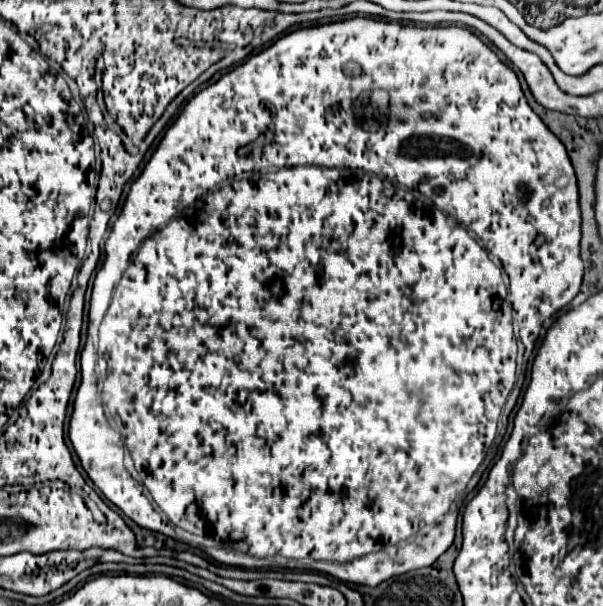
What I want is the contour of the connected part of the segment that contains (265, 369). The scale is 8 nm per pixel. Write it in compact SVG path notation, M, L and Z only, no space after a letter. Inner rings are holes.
M353 16L353 18L345 18L345 20L337 20L337 22L329 22L329 24L321 24L321 26L313 26L313 28L301 28L301 30L295 30L295 32L289 32L289 34L285 34L285 36L281 36L281 38L279 38L279 40L277 40L277 42L273 42L273 44L271 44L271 46L269 46L269 48L265 48L265 50L263 50L263 52L259 52L259 54L253 54L253 56L251 56L251 58L249 58L249 60L247 60L247 62L243 62L243 64L239 64L239 66L237 66L237 68L233 68L233 72L227 72L227 74L223 74L223 76L221 76L221 78L219 78L219 80L217 80L217 82L215 82L215 84L211 84L211 86L207 86L207 88L205 88L205 90L201 90L201 92L199 92L199 94L197 94L197 96L193 96L193 98L191 98L191 100L189 100L189 102L187 102L187 106L185 106L185 108L183 108L183 112L181 112L181 114L179 114L179 116L177 116L177 120L175 120L175 122L173 122L173 124L171 124L171 126L169 126L169 130L167 130L167 132L165 132L165 136L163 136L163 140L161 140L161 144L159 144L159 146L157 146L157 150L155 150L155 152L153 152L153 156L151 156L151 160L149 160L149 162L147 162L147 166L145 166L145 170L143 170L143 172L141 172L141 176L139 176L139 178L137 178L137 180L135 180L135 182L133 182L133 184L131 184L131 190L129 190L129 194L127 194L127 200L125 200L125 204L123 204L123 208L121 208L121 214L119 214L119 216L117 216L117 220L115 220L115 224L113 224L113 230L111 230L111 234L109 234L109 238L107 238L107 242L105 242L105 262L103 262L103 266L101 266L101 270L99 270L99 272L97 272L97 276L95 276L95 284L93 284L93 294L91 294L91 310L89 310L89 336L87 336L87 344L85 344L85 350L83 350L83 352L81 352L81 386L79 386L79 390L77 390L77 396L75 396L75 404L73 404L73 416L71 416L71 422L69 422L69 440L71 440L71 444L73 444L73 448L75 448L75 452L77 452L77 456L79 456L79 460L81 460L81 464L83 464L83 468L85 468L85 472L87 472L87 476L89 476L89 478L91 478L91 480L93 480L93 482L95 482L95 486L97 486L97 488L99 488L99 490L101 490L101 492L103 492L103 496L105 496L105 498L107 498L107 500L111 500L111 502L113 502L113 504L115 504L115 506L119 506L119 508L121 508L121 510L123 510L123 514L125 514L125 516L129 516L129 518L131 518L131 520L133 520L133 522L135 522L135 524L139 524L139 526L141 526L141 528L146 528L146 529L149 529L149 530L159 530L159 532L163 532L163 534L167 534L167 537L170 537L170 538L173 538L173 539L175 539L175 540L177 540L177 539L176 539L176 530L175 530L175 526L177 526L177 528L183 528L183 530L187 530L187 532L191 532L191 534L199 534L199 536L207 536L207 538L215 538L215 540L217 540L217 542L219 542L219 546L215 546L215 548L209 548L209 550L211 550L211 552L215 552L215 554L213 554L213 558L215 558L215 560L217 560L217 562L221 562L221 564L227 564L227 566L243 566L243 568L265 568L265 566L263 566L263 560L265 560L265 558L273 558L273 556L277 556L277 554L279 554L279 556L285 556L285 558L287 558L287 560L289 560L289 562L285 562L285 566L287 566L287 568L303 568L303 570L315 570L315 572L327 572L327 574L331 574L331 576L335 576L335 578L339 578L339 580L343 580L343 582L353 582L353 584L365 584L365 586L377 586L377 584L381 584L381 582L383 582L383 580L389 580L389 578L391 578L391 576L397 576L397 574L403 574L403 572L409 572L409 570L417 570L417 568L423 568L423 566L431 566L431 564L433 564L433 562L435 562L435 560L437 560L437 558L439 558L439 556L441 556L441 554L443 554L443 552L445 552L445 550L447 550L447 548L449 548L449 546L451 546L451 544L453 544L453 541L454 541L454 538L455 538L455 531L456 531L456 526L457 526L457 516L459 516L459 507L460 507L460 504L461 504L461 502L462 502L462 501L463 501L463 500L464 500L464 498L465 498L465 497L466 497L466 496L467 496L467 494L468 494L468 493L470 493L470 492L471 492L471 491L472 491L472 490L473 490L473 489L474 489L474 488L465 488L465 486L467 486L467 482L469 482L469 480L471 480L471 476L473 476L473 474L475 474L475 470L477 470L477 468L479 468L479 464L481 464L481 462L483 462L483 458L485 458L485 454L487 454L487 450L489 450L489 446L491 446L491 444L493 444L493 440L495 440L495 432L497 432L497 422L499 422L499 414L501 414L501 410L503 410L503 406L505 406L505 400L507 400L507 396L509 396L509 392L511 392L511 388L513 388L513 382L515 382L515 358L513 358L513 356L505 356L505 354L511 354L511 352L513 352L513 354L515 354L515 350L517 350L517 342L521 342L521 344L523 344L523 346L524 346L524 347L525 347L525 354L523 354L523 356L524 356L524 363L523 363L523 364L524 364L524 366L526 366L526 364L527 364L527 361L528 361L528 360L529 360L529 358L530 358L530 356L531 356L531 354L532 354L532 352L533 352L533 346L535 346L535 342L537 342L537 338L539 338L539 334L541 334L541 328L543 328L543 326L545 326L545 322L549 322L549 320L551 320L551 318L553 318L553 316L555 316L555 314L557 314L557 312L559 312L559 310L563 310L563 308L565 308L565 306L567 306L567 304L569 304L569 302L571 302L571 300L573 300L573 298L575 298L575 296L577 296L577 292L579 292L579 286L581 286L581 280L583 280L583 262L581 262L581 258L579 258L579 240L581 240L581 212L579 212L579 192L577 192L577 180L575 180L575 172L573 172L573 168L571 168L571 162L569 162L569 156L567 156L567 152L565 152L565 148L563 148L563 144L559 144L559 138L557 138L557 136L555 136L555 134L553 134L553 132L551 132L551 130L549 130L549 128L547 128L547 126L545 126L545 124L543 124L543 120L539 120L539 116L537 116L537 114L535 114L535 112L533 112L533 110L531 110L531 106L529 106L529 104L527 104L527 100L525 100L525 94L523 94L523 90L521 90L521 84L519 84L519 78L517 78L517 74L515 74L515 72L513 72L513 70L511 70L511 68L509 68L509 66L505 66L505 64L503 64L503 62L501 62L501 60L499 60L499 58L497 58L497 54L495 54L495 52L493 52L493 50L491 50L491 48L489 48L489 46L487 46L487 44L483 44L483 42L481 42L481 40L479 40L479 38L477 38L477 36L475 36L475 34L473 34L473 32L471 32L471 30L467 30L467 28L463 28L463 26L429 26L429 28L419 28L419 26L405 26L405 24L399 24L399 22L385 22L385 20L375 20L375 18L369 18L369 16ZM375 88L385 88L385 90L387 90L387 92L389 92L389 94L391 94L391 118L389 118L389 124L387 124L387 128L385 128L385 130L383 130L383 132L365 132L365 130L363 130L363 128L359 128L359 126L357 126L357 122L355 122L355 118L353 118L353 110L351 110L351 108L353 108L353 102L355 102L355 98L357 98L357 92L365 92L365 90L375 90ZM559 178L563 178L563 180L565 180L565 184L563 184L563 186L561 186L561 184L559 184L559 182L557 182L557 180L559 180ZM483 248L485 248L485 250L487 250L487 252L491 252L491 250L493 250L493 252L491 252L491 254L495 254L495 256L497 256L497 258L499 258L499 260L501 260L501 268L503 268L503 270L501 270L501 268L499 268L499 266L495 266L495 264L493 264L493 260L491 260L491 258L489 258L489 256L487 256L487 252L483 252ZM97 342L99 342L99 378L101 378L101 382L103 382L103 388L101 388L101 392L103 392L103 400L101 400L101 392L99 392L99 388L97 388L97 376L95 376L95 364L97 364ZM103 402L105 402L105 406L107 406L107 410L109 410L109 414L111 414L111 420L117 420L117 422L123 422L123 433L122 433L122 434L121 434L121 432L118 432L118 434L117 434L117 432L115 432L115 430L113 430L113 428L111 428L111 426L109 426L109 422L107 422L107 418L105 418L105 406L103 406ZM126 450L127 450L127 451L128 451L128 452L131 452L131 456L133 456L133 462L135 462L135 468L137 468L137 472L139 472L139 476L141 476L141 482L142 482L142 484L143 484L143 486L142 486L142 485L140 485L140 484L139 484L139 482L137 482L137 480L135 480L135 478L133 478L133 476L131 476L131 474L129 474L129 472L127 472L127 468L125 468L125 462L124 462L124 458L125 458L125 452L126 452Z

